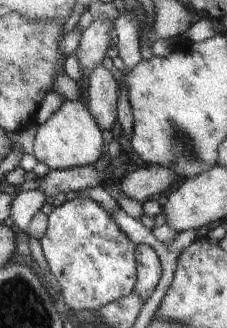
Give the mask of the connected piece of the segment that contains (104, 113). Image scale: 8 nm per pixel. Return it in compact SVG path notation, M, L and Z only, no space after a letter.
M103 64L93 66L85 75L88 79L87 99L84 101L101 130L111 132L118 121L119 83Z

